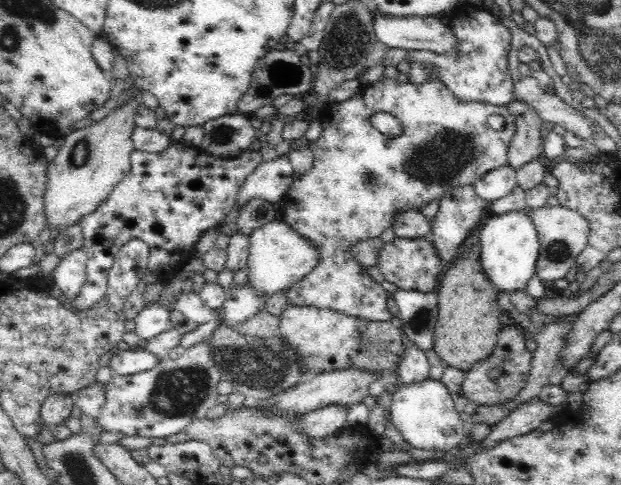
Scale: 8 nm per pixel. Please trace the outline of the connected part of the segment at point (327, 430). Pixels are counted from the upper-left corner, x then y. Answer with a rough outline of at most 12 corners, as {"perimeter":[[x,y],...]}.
{"perimeter":[[328,404],[299,424],[306,436],[330,436],[346,426],[350,406]]}

